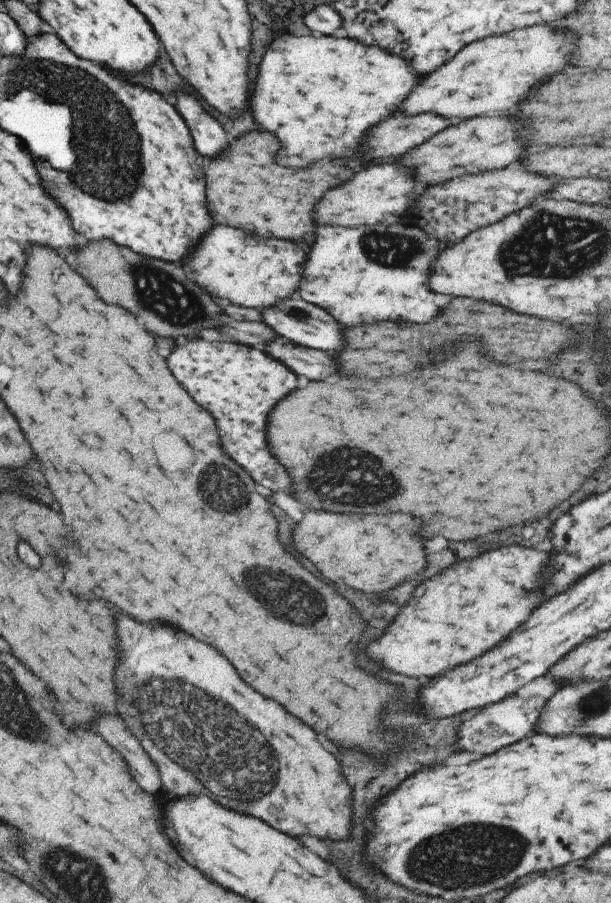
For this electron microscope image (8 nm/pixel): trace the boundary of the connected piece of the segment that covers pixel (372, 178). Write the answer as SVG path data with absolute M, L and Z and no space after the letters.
M377 164L363 168L359 172L353 173L347 180L336 184L331 190L325 192L325 195L314 204L312 217L317 224L325 224L330 227L360 227L363 225L389 225L402 219L407 206L416 198L417 194L424 189L412 176L410 170L405 170L403 166L397 164Z

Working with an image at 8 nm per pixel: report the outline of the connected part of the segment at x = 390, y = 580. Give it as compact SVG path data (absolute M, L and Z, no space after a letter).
M305 512L295 524L291 540L293 548L309 560L325 580L329 560L329 582L345 582L349 588L369 594L393 588L393 584L407 580L407 576L419 572L425 564L425 558L419 552L419 540L415 538L417 526L419 520L407 514L371 514L353 520L353 516L347 514Z

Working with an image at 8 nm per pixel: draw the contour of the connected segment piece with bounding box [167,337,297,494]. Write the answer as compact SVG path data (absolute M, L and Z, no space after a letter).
M199 337L185 340L171 350L167 368L195 404L209 410L219 430L219 444L223 452L235 464L245 468L255 482L261 482L271 490L291 494L287 472L267 452L265 418L279 398L295 390L297 376L260 348L235 342L208 342Z

